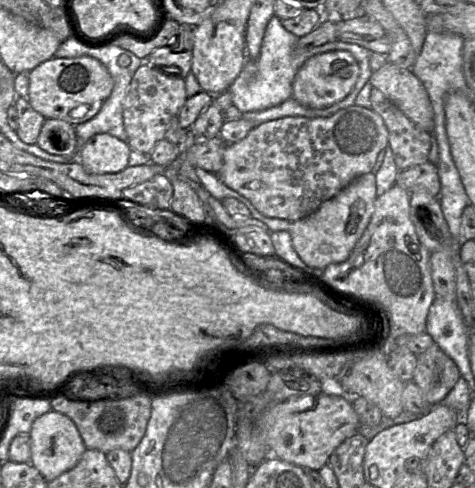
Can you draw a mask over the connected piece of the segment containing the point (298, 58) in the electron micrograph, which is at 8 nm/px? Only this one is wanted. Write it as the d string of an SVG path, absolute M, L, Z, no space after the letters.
M273 16L267 24L260 54L256 59L246 59L240 75L229 87L232 104L242 113L262 111L277 106L292 97L293 81L300 67L312 56L329 51L345 50L350 52L359 65L359 76L354 86L353 94L359 94L364 85L369 81L372 70L370 68L370 55L372 51L360 45L332 41L314 47L306 51L298 51L297 42L299 37L287 31L281 19Z

